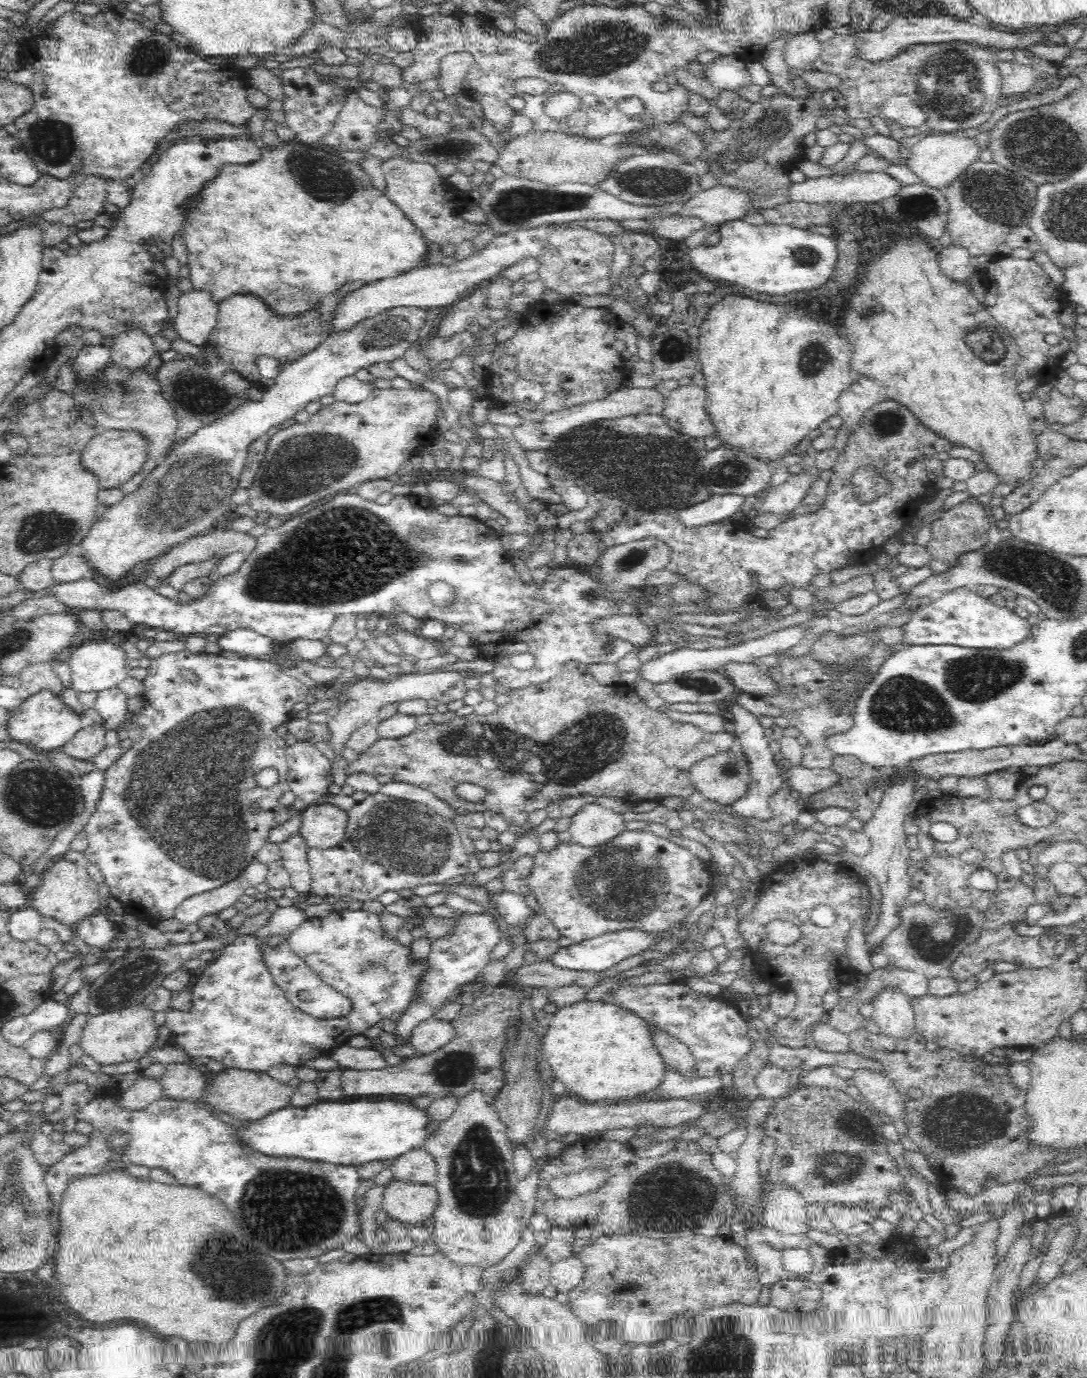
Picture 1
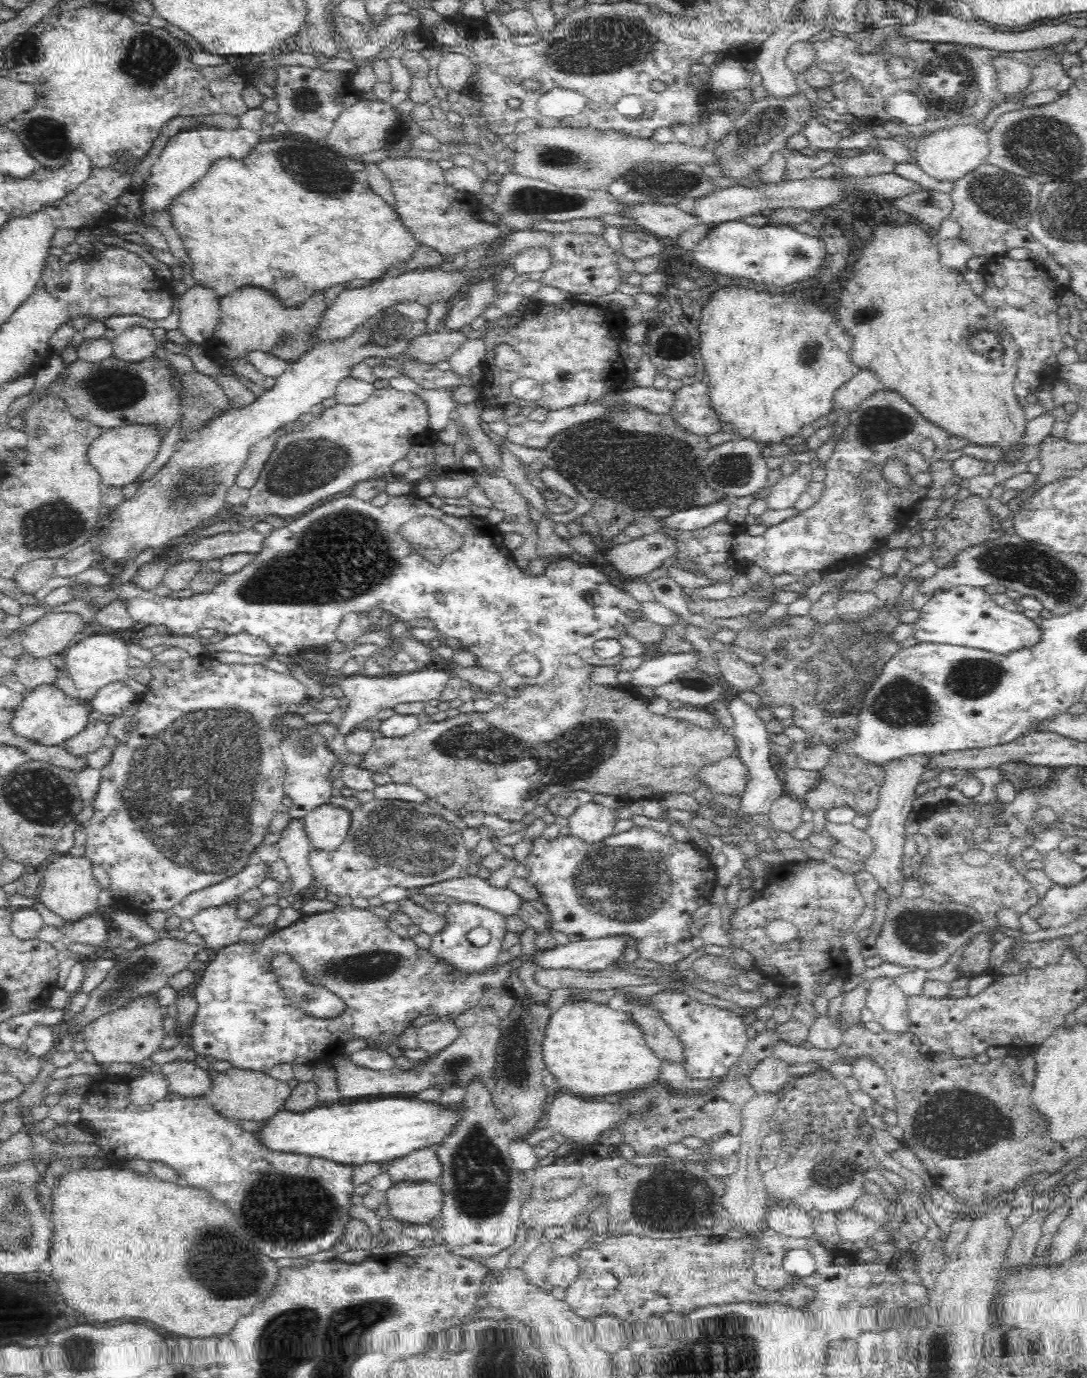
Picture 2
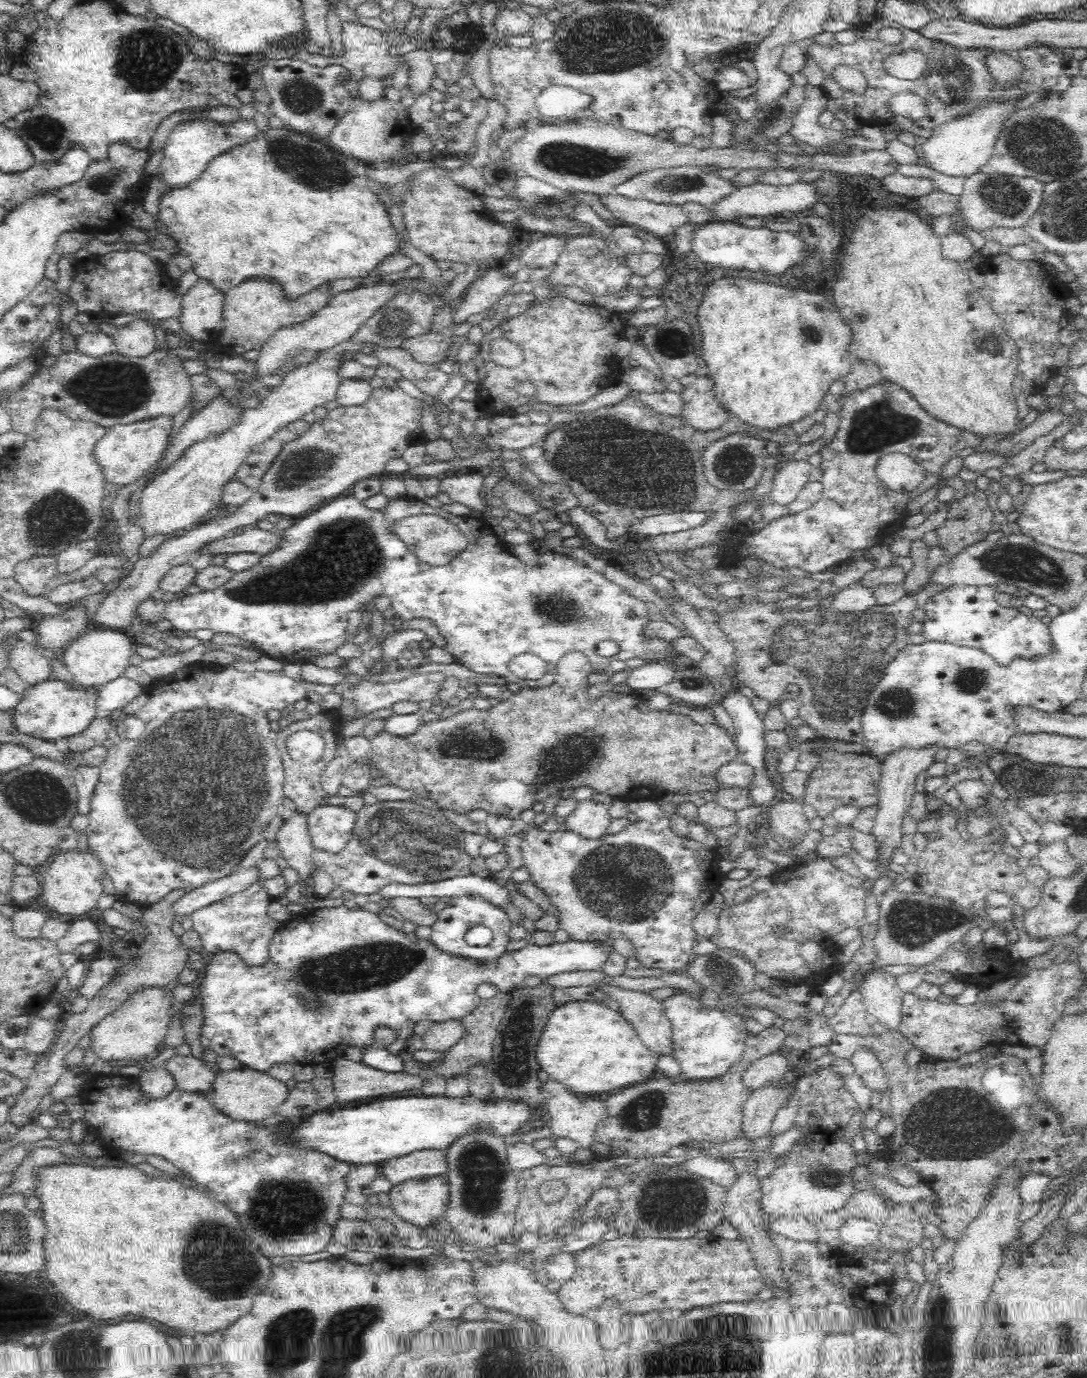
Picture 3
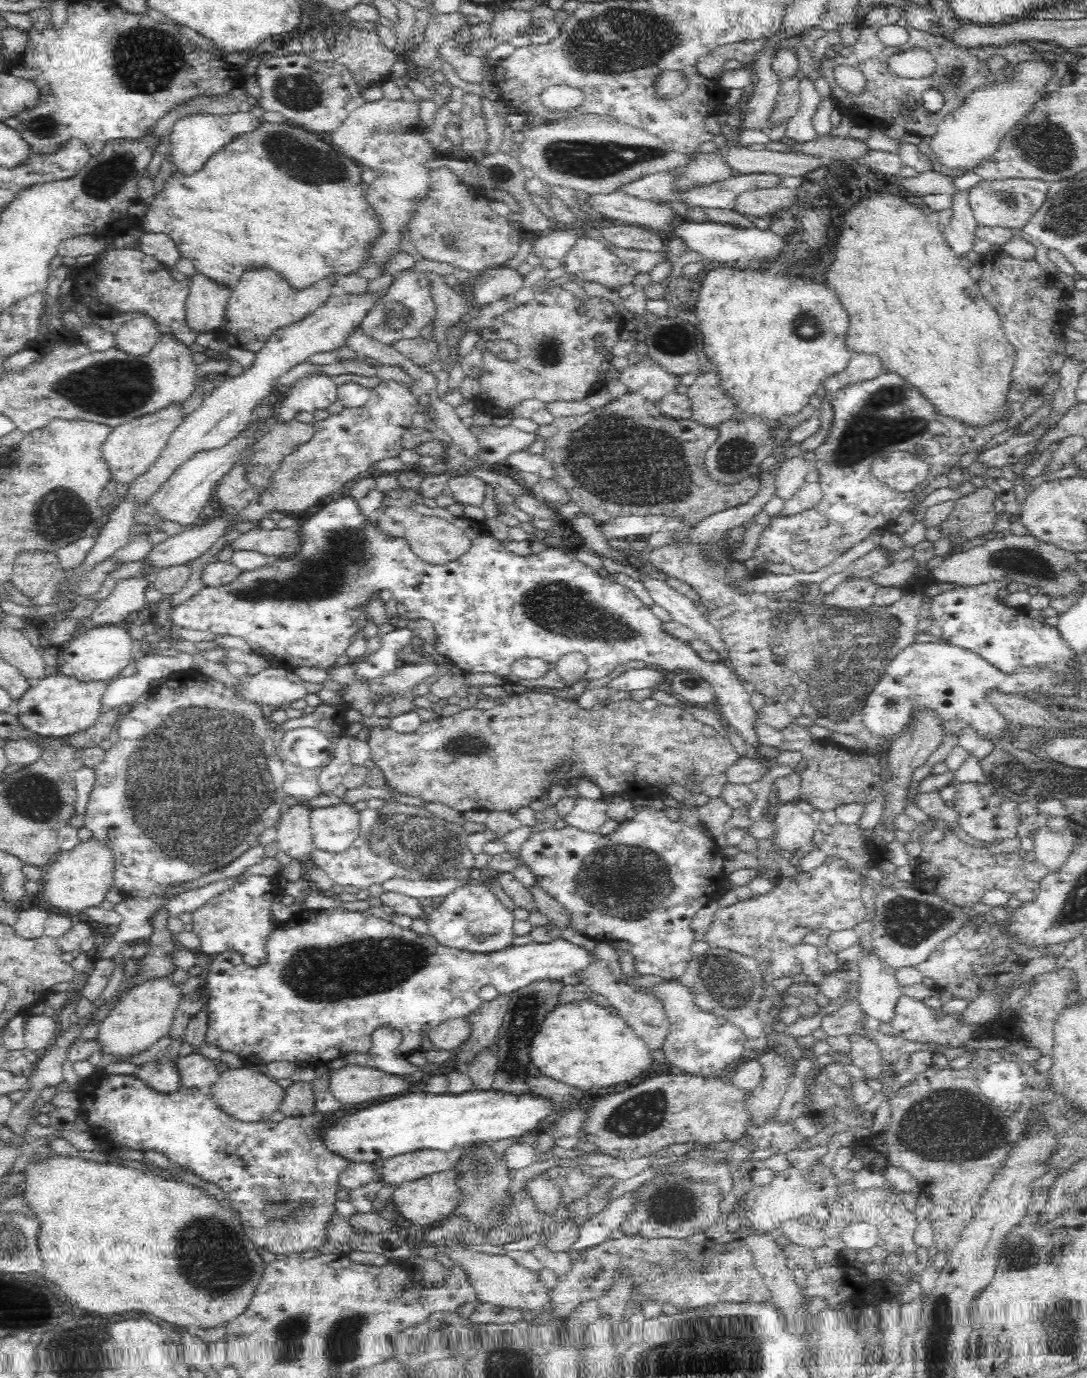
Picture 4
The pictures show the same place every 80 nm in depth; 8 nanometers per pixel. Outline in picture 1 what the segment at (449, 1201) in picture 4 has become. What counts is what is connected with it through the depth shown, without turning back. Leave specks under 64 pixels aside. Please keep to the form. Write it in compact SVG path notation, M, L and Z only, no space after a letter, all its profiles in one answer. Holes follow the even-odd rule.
M393 1178L384 1187L381 1206L388 1219L413 1226L424 1224L432 1216L437 1204L438 1193L433 1185Z

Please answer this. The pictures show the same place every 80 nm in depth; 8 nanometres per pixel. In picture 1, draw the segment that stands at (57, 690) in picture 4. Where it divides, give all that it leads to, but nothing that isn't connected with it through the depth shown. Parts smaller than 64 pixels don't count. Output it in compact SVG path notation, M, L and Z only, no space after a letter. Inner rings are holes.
M40 690L38 694L28 697L16 711L13 711L7 722L10 740L20 742L36 751L52 751L66 744L76 732L86 725L82 714L68 707L61 698L49 690Z

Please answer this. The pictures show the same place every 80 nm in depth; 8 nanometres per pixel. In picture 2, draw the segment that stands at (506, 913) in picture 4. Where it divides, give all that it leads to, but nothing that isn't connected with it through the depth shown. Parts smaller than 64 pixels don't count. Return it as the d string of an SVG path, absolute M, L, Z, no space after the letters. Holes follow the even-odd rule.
M467 902L449 903L448 910L444 914L447 924L435 938L431 938L431 947L427 950L440 964L447 966L447 976L458 978L458 976L472 976L478 972L486 971L496 963L500 954L499 948L508 933L506 930L506 918L497 912L492 912L481 906L474 906ZM474 928L484 928L490 932L490 942L486 946L474 946L468 938L468 932Z

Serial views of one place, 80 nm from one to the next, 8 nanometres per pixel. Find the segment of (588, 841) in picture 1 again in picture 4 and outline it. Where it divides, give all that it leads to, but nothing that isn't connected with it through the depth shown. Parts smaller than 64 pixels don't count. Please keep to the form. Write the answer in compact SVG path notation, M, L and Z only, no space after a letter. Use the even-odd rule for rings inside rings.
M578 796L574 809L565 818L568 827L596 835L598 828L609 820L607 803L602 799L590 800Z

